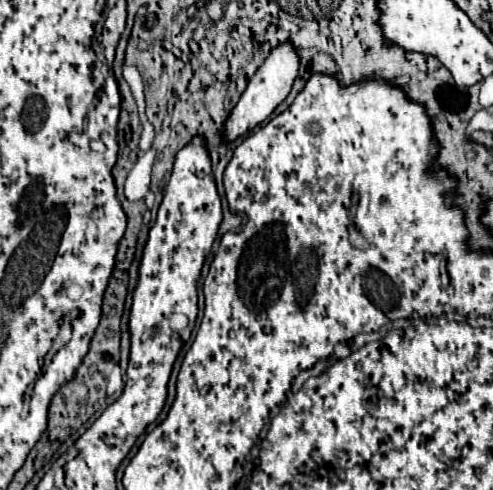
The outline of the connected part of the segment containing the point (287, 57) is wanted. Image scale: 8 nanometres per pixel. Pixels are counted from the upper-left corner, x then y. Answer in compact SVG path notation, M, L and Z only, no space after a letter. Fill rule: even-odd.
M284 41L280 45L276 45L270 55L266 57L266 61L258 67L256 75L250 79L248 89L244 91L244 95L240 97L236 109L232 109L228 121L224 123L224 137L228 137L228 141L234 141L236 137L240 137L242 133L250 131L252 127L260 125L290 93L292 83L298 75L300 69L300 53L296 49L296 45L292 41Z

